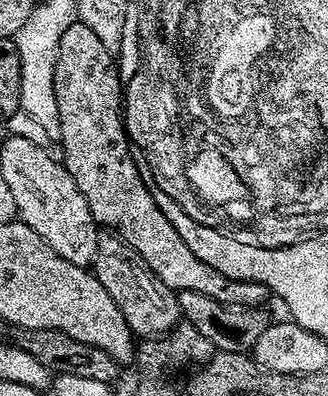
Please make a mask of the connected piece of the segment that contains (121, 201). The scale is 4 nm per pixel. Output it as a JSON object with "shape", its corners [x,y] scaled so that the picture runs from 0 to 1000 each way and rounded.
{"shape":[[[238,53],[180,101],[165,184],[168,258],[180,263],[186,318],[180,391],[299,566],[412,629],[527,737],[631,740],[631,750],[704,770],[817,768],[826,740],[814,720],[680,699],[668,679],[643,679],[643,669],[607,659],[607,649],[570,629],[570,609],[546,598],[503,533],[485,528],[433,424],[424,412],[418,424],[393,384],[399,359],[375,298],[375,202],[357,182],[348,131],[326,126],[302,93]]]}

